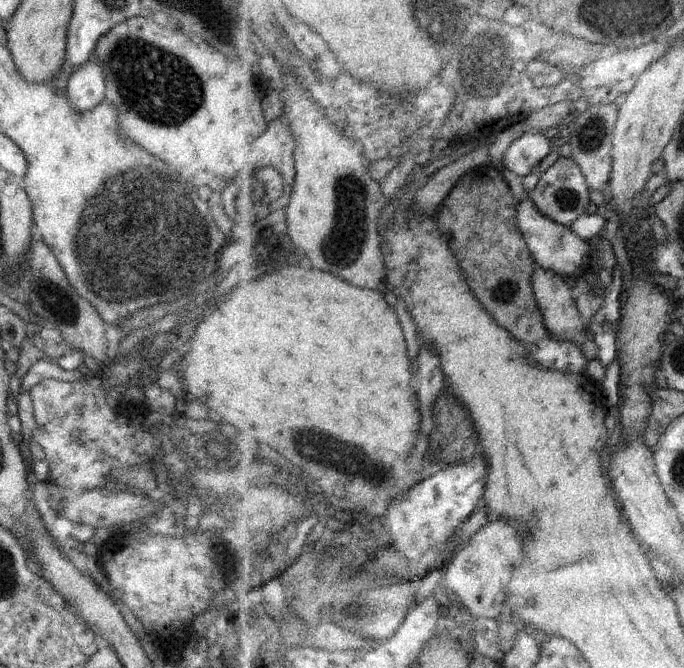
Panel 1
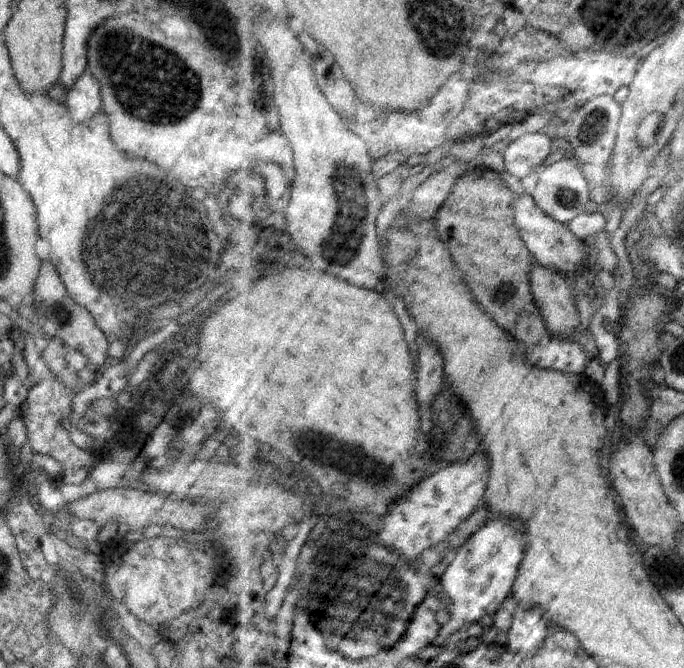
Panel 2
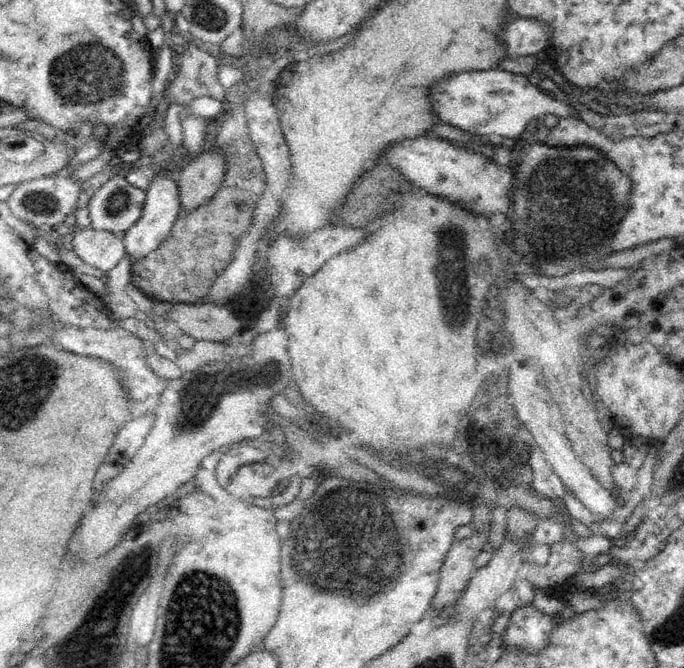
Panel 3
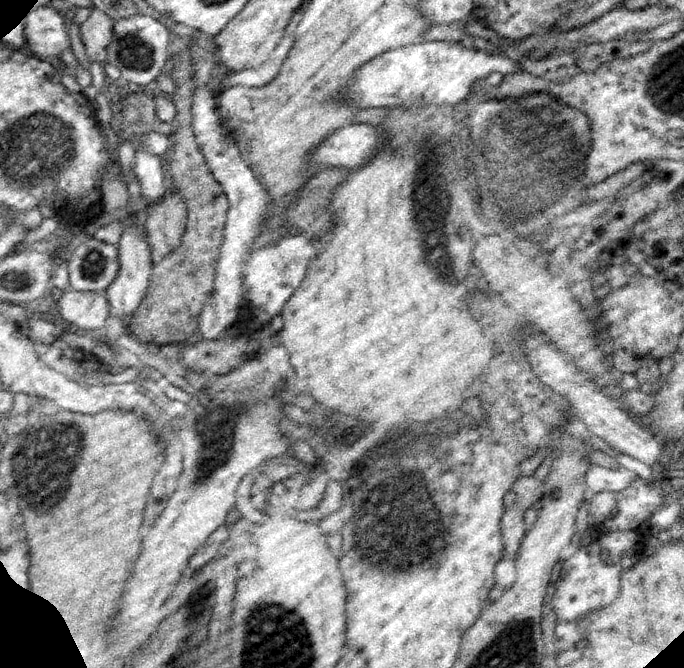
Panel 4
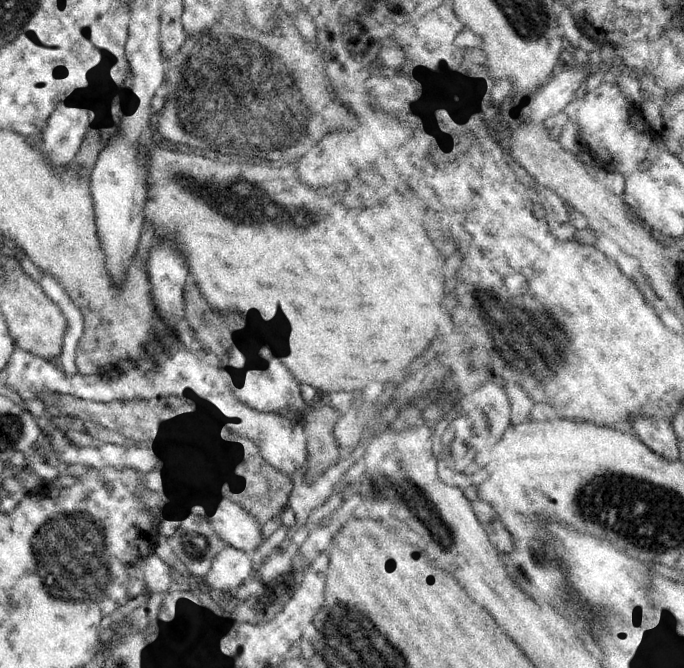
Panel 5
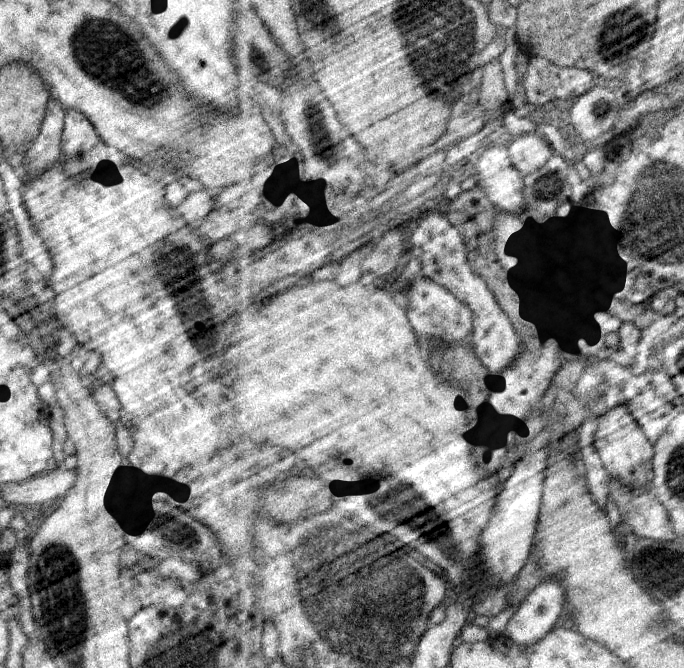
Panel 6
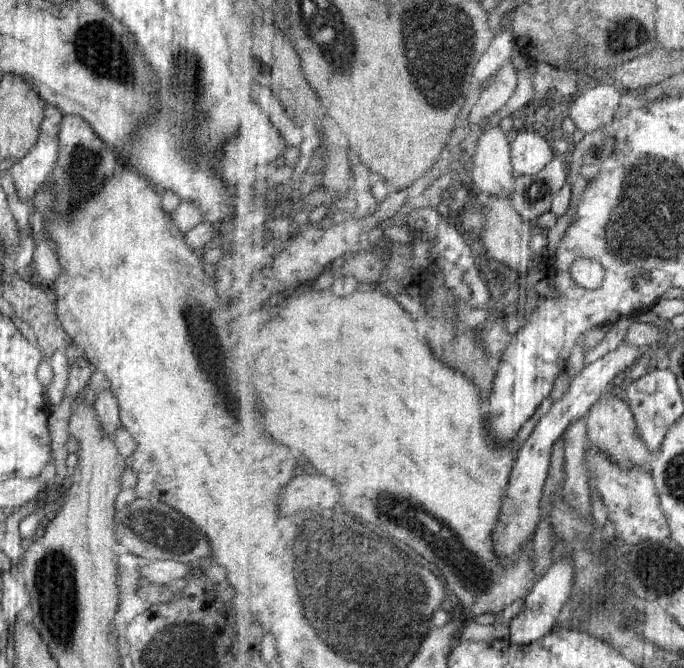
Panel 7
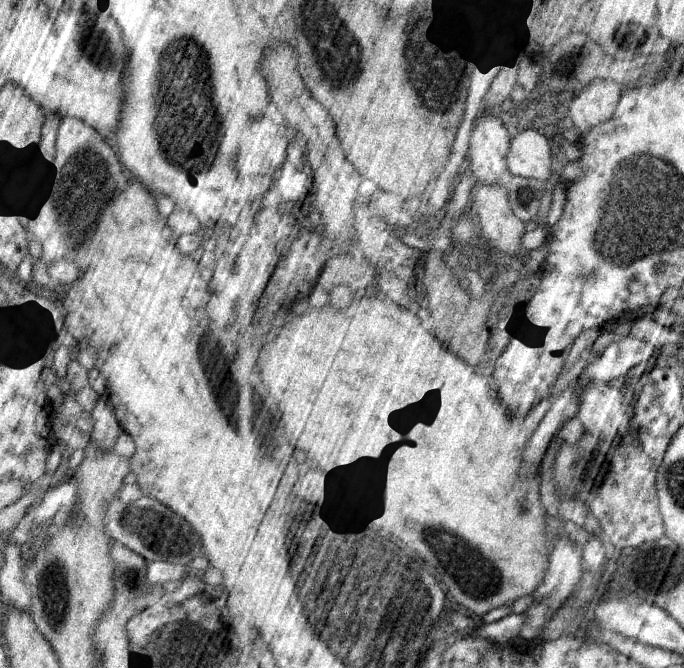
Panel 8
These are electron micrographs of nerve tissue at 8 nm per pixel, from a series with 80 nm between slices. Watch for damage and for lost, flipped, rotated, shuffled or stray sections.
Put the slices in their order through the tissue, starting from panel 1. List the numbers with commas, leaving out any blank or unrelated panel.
1, 2, 3, 4, 5, 6, 7, 8

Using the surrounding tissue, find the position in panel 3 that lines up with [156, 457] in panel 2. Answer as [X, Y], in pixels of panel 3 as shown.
[535, 446]

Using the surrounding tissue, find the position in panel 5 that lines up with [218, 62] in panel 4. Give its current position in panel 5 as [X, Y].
[44, 357]

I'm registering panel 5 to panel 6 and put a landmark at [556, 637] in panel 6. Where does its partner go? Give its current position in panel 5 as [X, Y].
[37, 122]

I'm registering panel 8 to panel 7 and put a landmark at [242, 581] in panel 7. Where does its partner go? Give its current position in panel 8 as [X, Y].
[242, 581]

